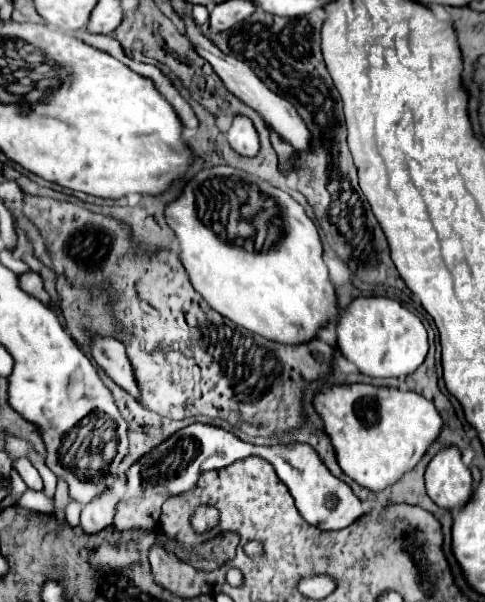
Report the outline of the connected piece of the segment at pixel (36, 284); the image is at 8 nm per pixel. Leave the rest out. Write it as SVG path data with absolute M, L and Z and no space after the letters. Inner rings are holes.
M26 271L22 275L18 275L18 281L20 281L20 287L30 293L32 297L40 299L42 303L50 303L50 295L44 291L42 287L42 279L38 273L32 273L32 271Z

